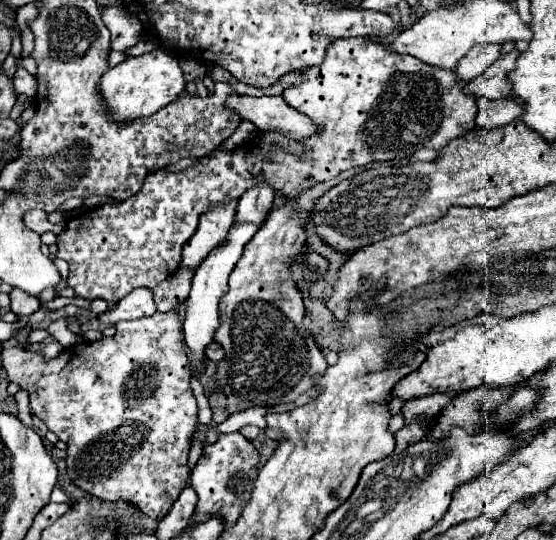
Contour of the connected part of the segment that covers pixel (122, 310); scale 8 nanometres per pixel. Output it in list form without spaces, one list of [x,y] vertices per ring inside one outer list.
[[[139,287],[139,289],[131,291],[129,295],[125,295],[121,301],[117,301],[113,309],[103,313],[99,317],[99,323],[115,325],[117,321],[133,321],[133,319],[149,317],[155,311],[157,309],[155,309],[155,301],[153,301],[153,291]]]

